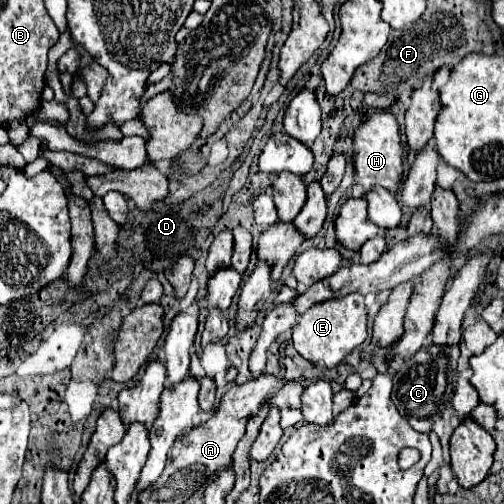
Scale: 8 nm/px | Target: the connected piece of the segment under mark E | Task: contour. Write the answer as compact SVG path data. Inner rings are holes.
M350 293L342 299L330 299L324 303L318 303L314 307L310 307L304 315L300 315L298 325L294 327L294 335L292 335L292 343L296 347L296 351L316 363L322 361L328 369L336 367L352 349L356 349L358 345L364 343L366 339L366 305L364 305L364 295L360 293Z

